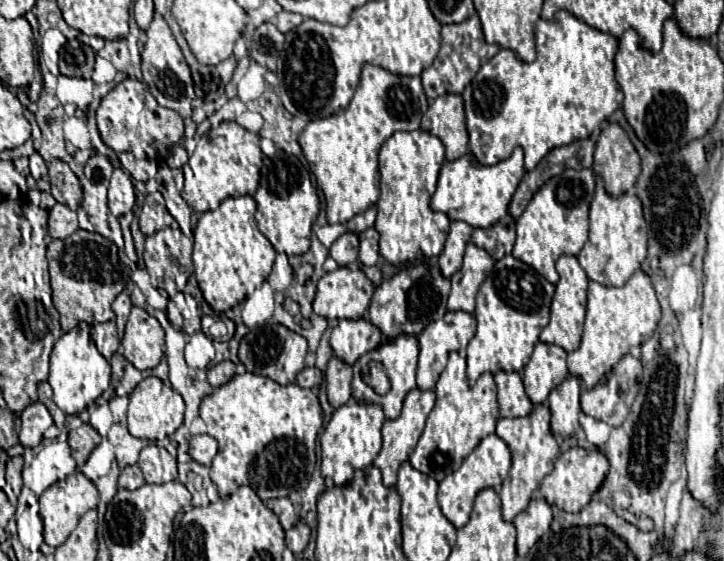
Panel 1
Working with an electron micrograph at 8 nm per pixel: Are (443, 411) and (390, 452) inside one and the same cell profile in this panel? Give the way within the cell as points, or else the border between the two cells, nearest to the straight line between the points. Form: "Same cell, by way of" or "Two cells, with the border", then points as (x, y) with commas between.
Two cells, with the border (408, 462), (410, 454), (415, 450), (423, 434), (427, 417), (435, 406), (436, 395), (434, 390)

